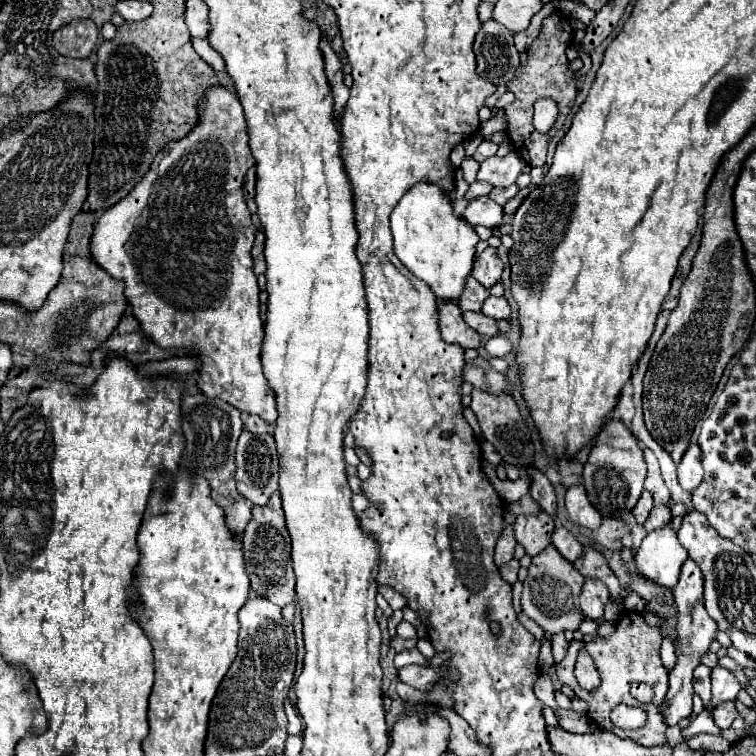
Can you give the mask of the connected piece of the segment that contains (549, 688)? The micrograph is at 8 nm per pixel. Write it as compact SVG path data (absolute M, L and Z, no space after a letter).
M540 673L538 681L534 685L534 693L546 707L558 709L558 703L556 703L556 697L554 697L554 685L552 685L552 681L550 681L550 677L546 673Z

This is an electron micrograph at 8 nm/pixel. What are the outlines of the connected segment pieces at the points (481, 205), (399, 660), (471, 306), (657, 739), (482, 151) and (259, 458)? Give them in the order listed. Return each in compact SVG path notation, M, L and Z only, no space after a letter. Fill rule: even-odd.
M478 197L478 199L468 201L462 217L472 227L476 227L476 225L498 227L502 223L502 207L498 203L494 203L490 197Z
M406 649L406 651L398 653L396 659L394 659L394 665L396 665L398 669L404 667L404 665L410 665L410 663L418 663L418 665L427 666L429 660L424 659L424 656L418 649Z
M470 277L466 281L462 295L458 297L458 307L462 311L480 311L486 297L488 297L488 289L484 289L474 277Z
M624 611L618 621L616 621L616 633L610 635L608 639L604 637L596 637L592 639L590 643L582 643L582 641L572 641L570 643L570 649L568 649L568 655L562 663L556 665L556 675L558 679L568 685L580 699L584 699L588 703L588 715L602 727L602 729L608 729L612 731L614 735L622 737L622 739L632 739L644 747L656 747L656 745L664 745L666 743L666 723L662 719L662 709L660 705L664 703L664 697L666 697L666 691L668 691L668 669L664 667L662 659L660 659L660 631L656 627L648 627L642 619L640 613L632 613L632 611ZM580 651L588 651L590 657L594 659L596 663L596 669L600 673L600 687L596 691L586 691L578 685L576 677L574 677L574 663L576 663L576 657ZM638 681L638 683L648 683L654 687L654 701L650 703L650 711L648 713L648 721L642 729L636 729L636 731L624 731L624 729L618 729L612 719L610 719L610 713L612 713L612 707L616 705L628 705L628 707L636 707L640 705L632 695L630 695L630 685Z
M482 141L482 143L478 145L476 153L474 153L474 159L476 159L478 163L482 163L484 159L488 159L488 157L496 155L496 149L498 149L498 145L496 145L496 143L492 143L492 141Z
M248 429L242 431L238 445L236 445L236 481L238 481L238 491L246 499L250 499L256 507L262 507L268 503L270 495L278 491L278 475L280 475L280 465L278 465L278 453L276 453L276 443L272 435L254 435Z

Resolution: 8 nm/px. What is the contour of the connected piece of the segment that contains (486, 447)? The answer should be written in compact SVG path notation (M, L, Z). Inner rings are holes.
M488 441L482 443L482 457L484 457L486 461L494 463L494 465L500 465L500 463L502 463L502 455L498 455L498 453L494 451L494 445L488 443Z

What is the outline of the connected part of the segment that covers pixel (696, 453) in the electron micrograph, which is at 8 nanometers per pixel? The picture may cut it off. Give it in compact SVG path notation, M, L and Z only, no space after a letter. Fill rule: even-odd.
M690 445L678 465L678 481L686 491L694 491L702 481L702 477L704 477L704 469L700 461L700 447Z

